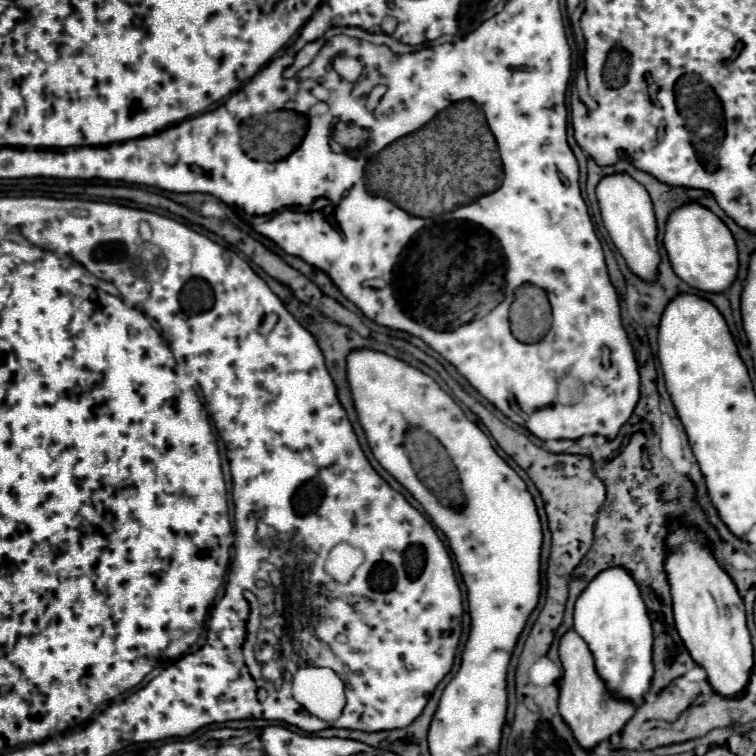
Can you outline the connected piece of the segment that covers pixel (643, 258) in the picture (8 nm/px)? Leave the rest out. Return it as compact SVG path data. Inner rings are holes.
M614 174L600 180L600 184L596 186L596 196L598 196L600 212L604 218L602 222L614 246L618 248L628 268L632 270L632 274L636 274L644 282L656 282L658 266L660 266L660 252L656 242L658 228L656 228L656 216L652 210L652 200L646 188L642 188L642 184L638 184L628 174Z

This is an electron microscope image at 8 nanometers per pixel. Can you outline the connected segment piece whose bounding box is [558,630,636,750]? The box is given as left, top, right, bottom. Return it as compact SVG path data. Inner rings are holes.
M566 632L560 640L560 662L564 668L564 676L558 682L559 700L558 711L562 720L570 726L576 742L584 750L592 750L600 742L608 740L612 734L618 734L624 730L626 722L634 716L636 706L624 700L614 700L604 682L600 680L596 668L594 668L594 658L592 652L588 650L586 642L574 632Z

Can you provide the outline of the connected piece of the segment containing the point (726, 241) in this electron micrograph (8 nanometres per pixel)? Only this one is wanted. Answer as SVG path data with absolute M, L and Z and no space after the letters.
M692 202L684 204L666 222L664 248L672 262L674 272L692 288L702 292L720 294L730 288L738 274L738 250L726 224L708 208Z

